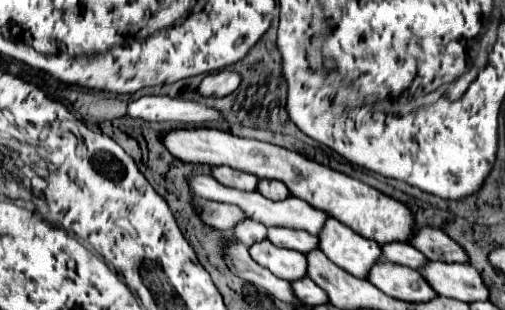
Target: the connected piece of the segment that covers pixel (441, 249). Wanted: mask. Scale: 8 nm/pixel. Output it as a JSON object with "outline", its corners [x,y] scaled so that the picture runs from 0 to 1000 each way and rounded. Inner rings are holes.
{"outline":[[[824,735],[808,787],[832,806],[848,839],[915,845],[915,852],[927,845],[927,832],[919,826],[923,813],[867,735]]]}

